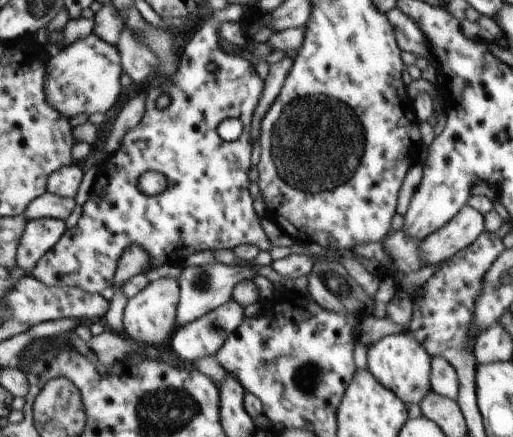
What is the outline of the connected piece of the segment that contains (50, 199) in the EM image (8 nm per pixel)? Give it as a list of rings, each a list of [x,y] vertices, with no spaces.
[[[46,192],[42,196],[34,198],[34,201],[30,202],[29,206],[26,206],[26,211],[22,216],[27,221],[40,218],[54,218],[66,221],[75,206],[74,198],[62,197]]]

